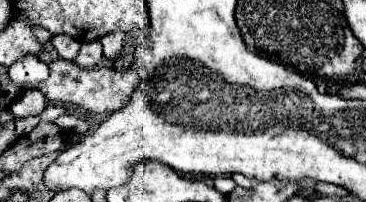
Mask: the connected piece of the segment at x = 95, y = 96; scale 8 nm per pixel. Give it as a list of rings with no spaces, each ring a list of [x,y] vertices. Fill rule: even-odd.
[[[53,60],[49,62],[49,78],[33,84],[29,88],[37,88],[43,92],[47,102],[61,102],[61,104],[75,104],[79,108],[89,110],[91,114],[103,114],[103,112],[117,112],[125,108],[125,104],[131,98],[131,92],[141,80],[139,68],[109,68],[109,66],[95,66],[95,68],[81,68],[75,62],[69,60]]]

